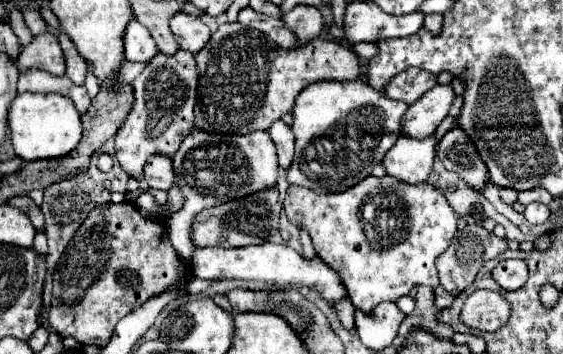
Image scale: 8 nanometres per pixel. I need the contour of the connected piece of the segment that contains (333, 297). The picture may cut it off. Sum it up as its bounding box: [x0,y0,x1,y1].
[192,243,348,305]

